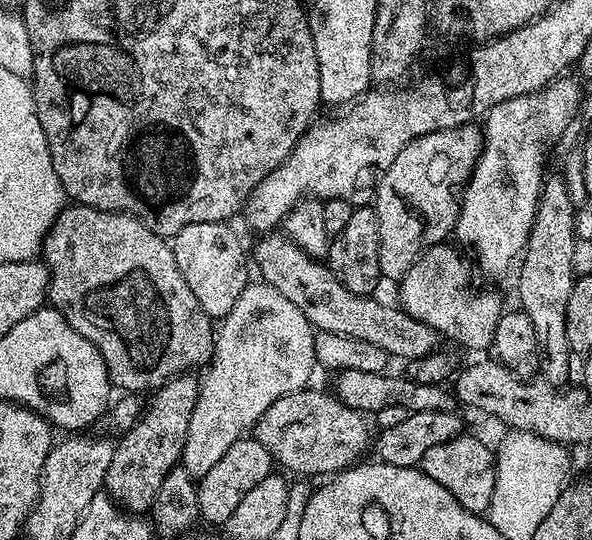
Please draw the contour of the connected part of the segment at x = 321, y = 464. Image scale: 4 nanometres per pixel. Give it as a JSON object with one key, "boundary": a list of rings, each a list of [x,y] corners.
{"boundary":[[[307,388],[276,399],[256,424],[254,438],[265,446],[279,467],[284,466],[296,473],[294,475],[328,476],[355,465],[363,457],[372,440],[365,420],[361,413],[341,403],[333,393]]]}

